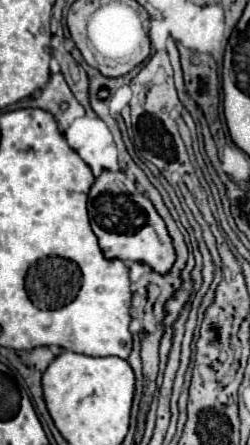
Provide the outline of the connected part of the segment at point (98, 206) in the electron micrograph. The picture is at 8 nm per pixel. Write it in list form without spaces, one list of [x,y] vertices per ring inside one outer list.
[[[103,171],[95,179],[89,189],[87,211],[93,233],[97,235],[99,247],[107,259],[147,263],[159,273],[167,273],[171,269],[175,261],[175,249],[165,223],[157,215],[153,203],[135,189],[133,181],[129,181],[123,171]]]

